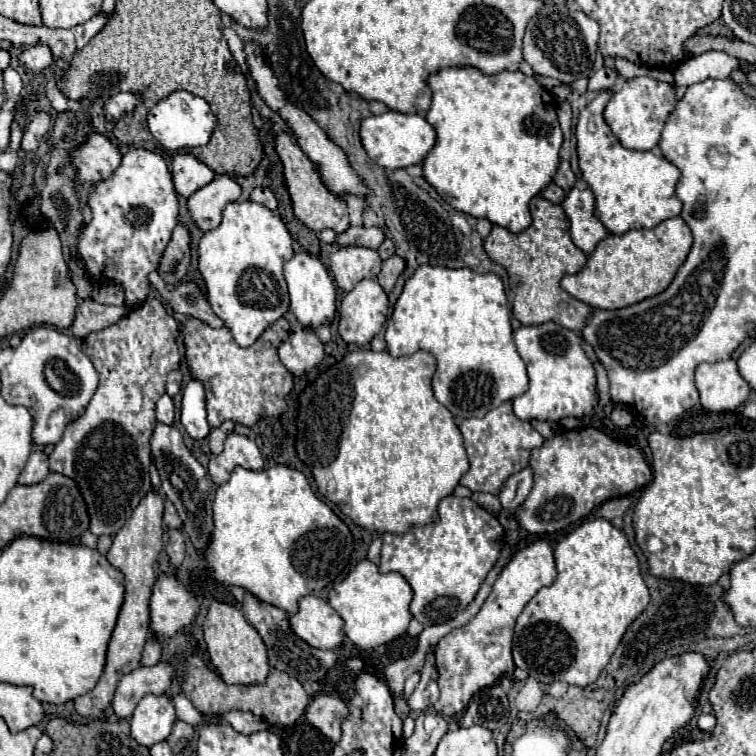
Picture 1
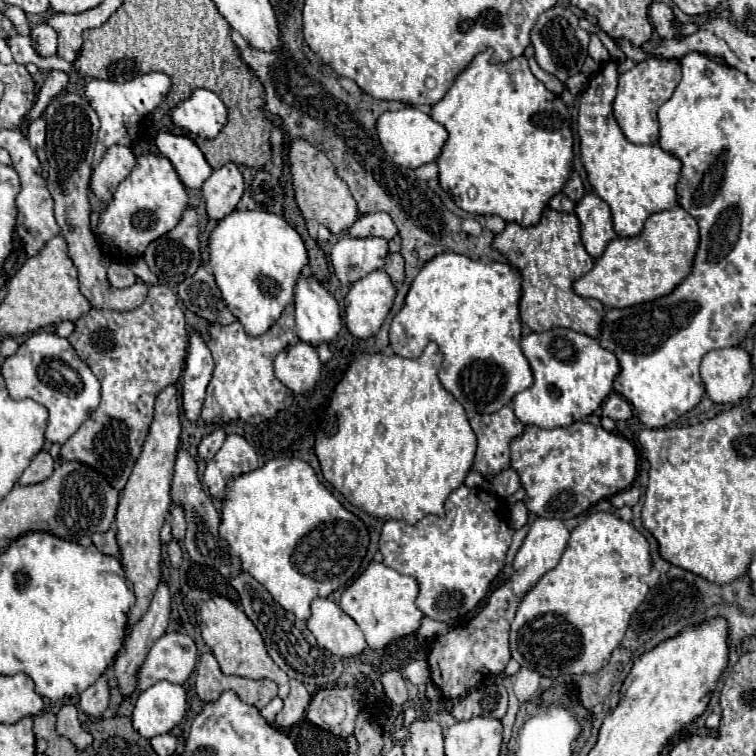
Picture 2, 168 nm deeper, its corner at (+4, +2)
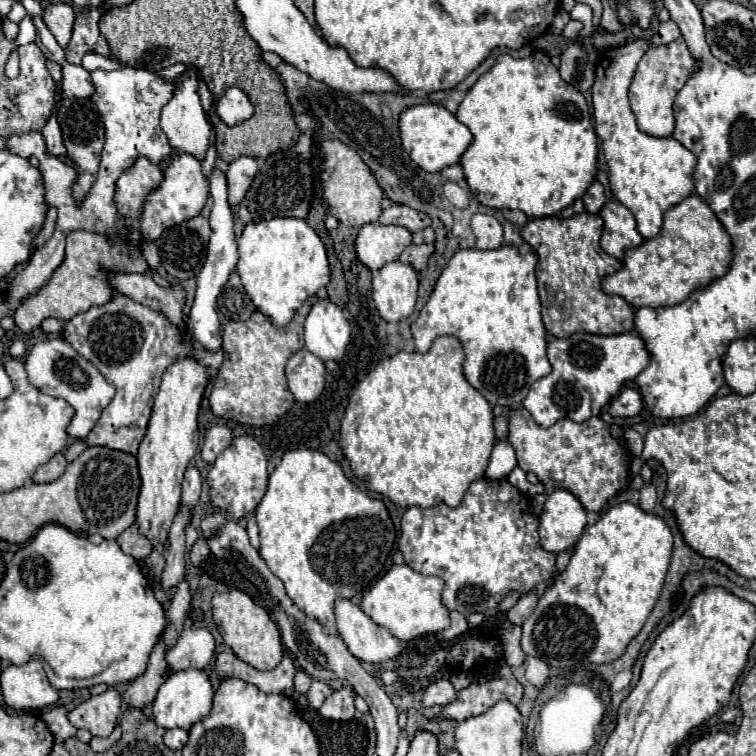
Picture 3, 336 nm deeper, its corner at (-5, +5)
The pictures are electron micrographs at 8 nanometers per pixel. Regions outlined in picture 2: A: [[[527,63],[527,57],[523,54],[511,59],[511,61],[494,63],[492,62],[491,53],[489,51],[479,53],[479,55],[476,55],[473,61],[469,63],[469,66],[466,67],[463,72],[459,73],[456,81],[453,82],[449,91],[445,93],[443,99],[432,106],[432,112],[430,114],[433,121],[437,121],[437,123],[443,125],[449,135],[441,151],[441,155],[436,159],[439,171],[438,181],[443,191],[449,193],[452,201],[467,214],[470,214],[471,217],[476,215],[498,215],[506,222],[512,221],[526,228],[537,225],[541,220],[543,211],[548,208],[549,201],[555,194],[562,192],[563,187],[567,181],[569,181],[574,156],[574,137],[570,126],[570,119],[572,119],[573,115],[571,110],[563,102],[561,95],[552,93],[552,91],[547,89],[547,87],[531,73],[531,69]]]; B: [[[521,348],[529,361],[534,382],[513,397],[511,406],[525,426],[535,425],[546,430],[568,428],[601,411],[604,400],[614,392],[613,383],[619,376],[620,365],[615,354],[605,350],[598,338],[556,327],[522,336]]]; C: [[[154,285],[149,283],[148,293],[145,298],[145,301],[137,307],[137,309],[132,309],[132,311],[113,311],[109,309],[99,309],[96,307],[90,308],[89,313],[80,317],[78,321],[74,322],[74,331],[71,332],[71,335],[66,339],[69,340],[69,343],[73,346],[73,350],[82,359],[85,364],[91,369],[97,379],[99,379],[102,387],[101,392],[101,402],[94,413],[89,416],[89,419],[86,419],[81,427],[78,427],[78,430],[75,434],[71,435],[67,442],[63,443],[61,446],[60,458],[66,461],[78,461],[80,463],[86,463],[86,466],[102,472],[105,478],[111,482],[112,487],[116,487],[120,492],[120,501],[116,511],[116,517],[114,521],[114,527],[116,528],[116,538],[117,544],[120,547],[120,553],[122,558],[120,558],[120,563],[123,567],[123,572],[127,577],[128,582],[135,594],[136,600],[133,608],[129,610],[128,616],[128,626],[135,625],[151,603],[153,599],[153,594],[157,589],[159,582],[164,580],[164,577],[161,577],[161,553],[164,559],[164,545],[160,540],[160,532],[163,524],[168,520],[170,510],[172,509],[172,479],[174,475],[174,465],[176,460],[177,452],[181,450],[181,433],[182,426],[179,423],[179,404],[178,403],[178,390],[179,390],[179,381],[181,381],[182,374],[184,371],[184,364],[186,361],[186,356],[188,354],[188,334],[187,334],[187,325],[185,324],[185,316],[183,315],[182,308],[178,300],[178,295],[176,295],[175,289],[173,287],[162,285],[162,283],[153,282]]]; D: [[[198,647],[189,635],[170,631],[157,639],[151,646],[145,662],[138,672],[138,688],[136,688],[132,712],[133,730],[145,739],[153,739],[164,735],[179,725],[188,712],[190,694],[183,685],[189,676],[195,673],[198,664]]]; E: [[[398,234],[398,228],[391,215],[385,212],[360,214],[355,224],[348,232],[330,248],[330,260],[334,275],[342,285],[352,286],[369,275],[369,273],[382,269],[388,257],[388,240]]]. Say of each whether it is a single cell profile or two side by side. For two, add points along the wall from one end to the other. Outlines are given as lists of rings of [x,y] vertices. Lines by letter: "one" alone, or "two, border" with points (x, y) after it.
A: one
B: one
C: two, border (176, 384), (170, 383), (165, 386), (154, 398), (148, 431), (120, 492)
D: two, border (182, 685), (165, 679), (159, 680), (145, 688), (134, 699)
E: two, border (346, 233), (351, 236), (360, 237), (370, 235), (383, 236), (387, 240)

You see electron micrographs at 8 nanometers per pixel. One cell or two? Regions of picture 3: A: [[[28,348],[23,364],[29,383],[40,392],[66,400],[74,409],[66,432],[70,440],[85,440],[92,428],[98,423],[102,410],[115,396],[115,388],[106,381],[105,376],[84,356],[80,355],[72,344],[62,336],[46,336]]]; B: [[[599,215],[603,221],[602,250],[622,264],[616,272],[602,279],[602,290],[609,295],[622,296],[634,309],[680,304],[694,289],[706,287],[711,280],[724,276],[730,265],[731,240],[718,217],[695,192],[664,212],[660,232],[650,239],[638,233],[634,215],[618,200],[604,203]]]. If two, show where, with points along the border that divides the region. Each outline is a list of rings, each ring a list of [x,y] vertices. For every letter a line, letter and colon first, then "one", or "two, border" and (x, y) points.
A: one
B: two, border (645, 239), (639, 244), (629, 247), (623, 253), (621, 261)

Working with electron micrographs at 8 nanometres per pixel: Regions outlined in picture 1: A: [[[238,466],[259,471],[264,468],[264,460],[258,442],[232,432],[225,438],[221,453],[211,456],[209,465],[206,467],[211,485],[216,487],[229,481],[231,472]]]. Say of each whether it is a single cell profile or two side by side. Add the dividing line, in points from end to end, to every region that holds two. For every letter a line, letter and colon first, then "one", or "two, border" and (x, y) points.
A: one

